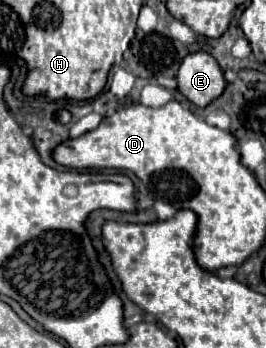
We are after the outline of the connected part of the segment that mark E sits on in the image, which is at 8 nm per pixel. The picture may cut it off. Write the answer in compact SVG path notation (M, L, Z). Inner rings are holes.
M207 52L187 54L177 72L179 92L199 108L209 106L225 90L223 72Z

